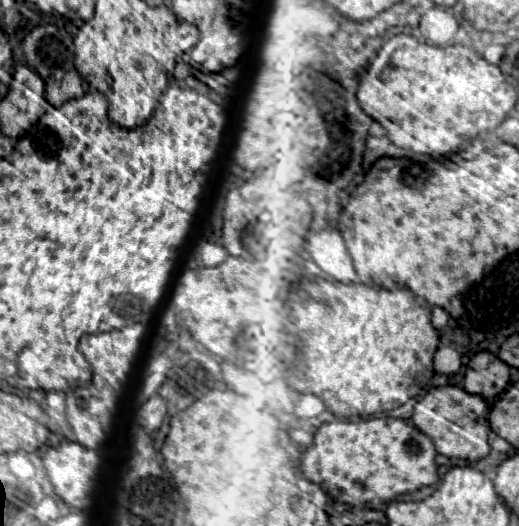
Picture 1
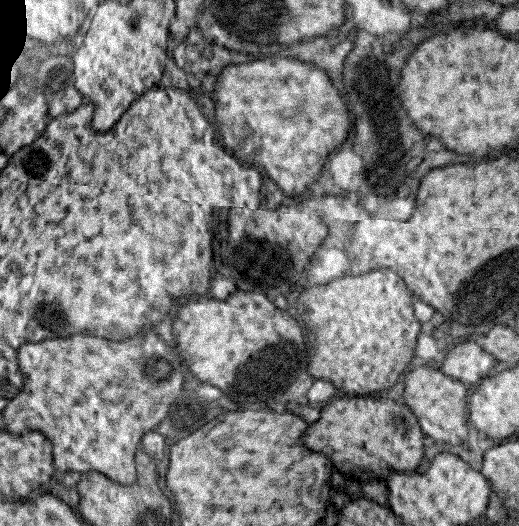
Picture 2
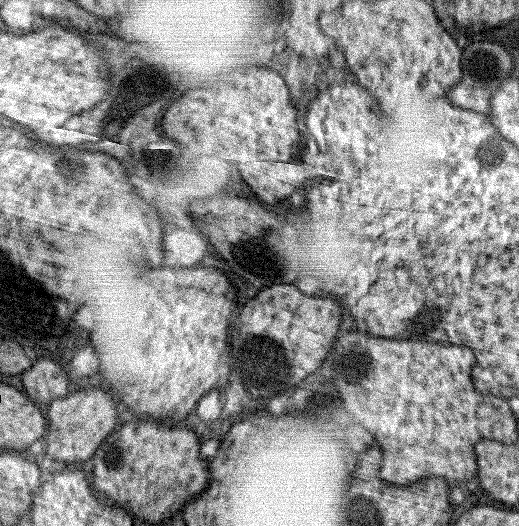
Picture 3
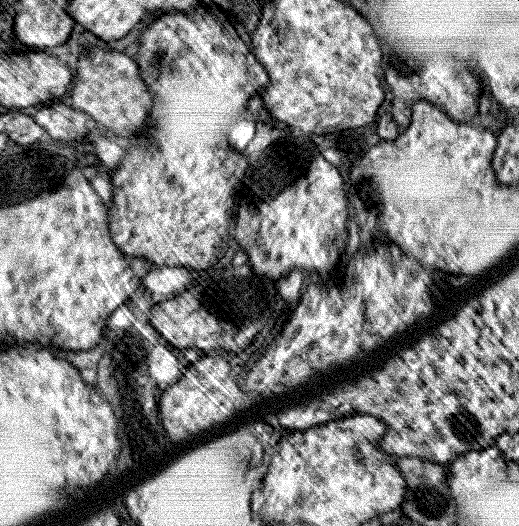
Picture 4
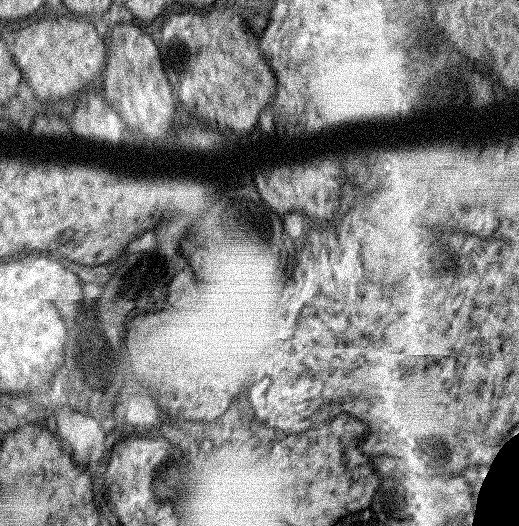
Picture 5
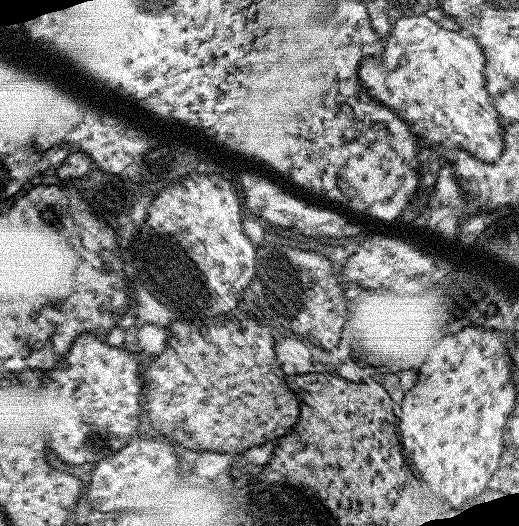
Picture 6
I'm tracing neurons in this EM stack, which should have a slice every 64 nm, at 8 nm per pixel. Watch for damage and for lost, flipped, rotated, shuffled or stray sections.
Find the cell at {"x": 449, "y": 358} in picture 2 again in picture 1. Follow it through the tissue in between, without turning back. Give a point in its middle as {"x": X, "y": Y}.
{"x": 484, "y": 375}

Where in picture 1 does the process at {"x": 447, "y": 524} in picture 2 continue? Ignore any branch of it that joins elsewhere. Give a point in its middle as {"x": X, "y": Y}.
{"x": 465, "y": 512}

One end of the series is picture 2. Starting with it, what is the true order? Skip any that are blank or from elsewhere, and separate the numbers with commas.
2, 4, 6, 5, 3, 1

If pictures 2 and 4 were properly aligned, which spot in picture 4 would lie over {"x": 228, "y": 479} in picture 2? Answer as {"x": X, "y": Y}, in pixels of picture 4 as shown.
{"x": 332, "y": 81}

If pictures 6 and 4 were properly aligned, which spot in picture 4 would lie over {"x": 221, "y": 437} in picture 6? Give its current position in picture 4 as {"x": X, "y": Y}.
{"x": 131, "y": 172}

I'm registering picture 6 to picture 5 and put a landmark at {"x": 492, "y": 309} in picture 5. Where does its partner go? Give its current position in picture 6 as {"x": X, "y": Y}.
{"x": 198, "y": 82}

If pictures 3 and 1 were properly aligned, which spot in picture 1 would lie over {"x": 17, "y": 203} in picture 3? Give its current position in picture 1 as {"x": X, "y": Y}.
{"x": 476, "y": 214}

